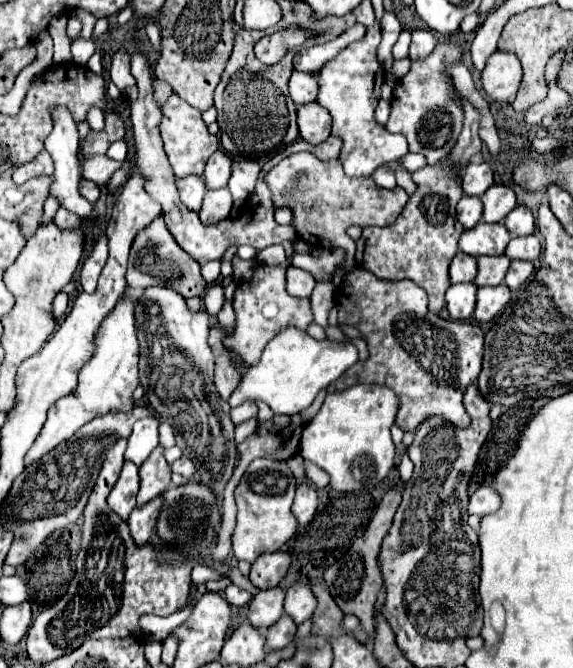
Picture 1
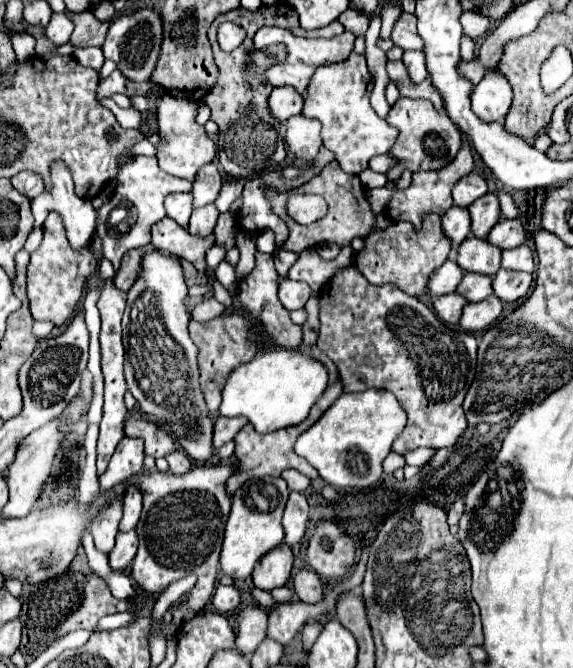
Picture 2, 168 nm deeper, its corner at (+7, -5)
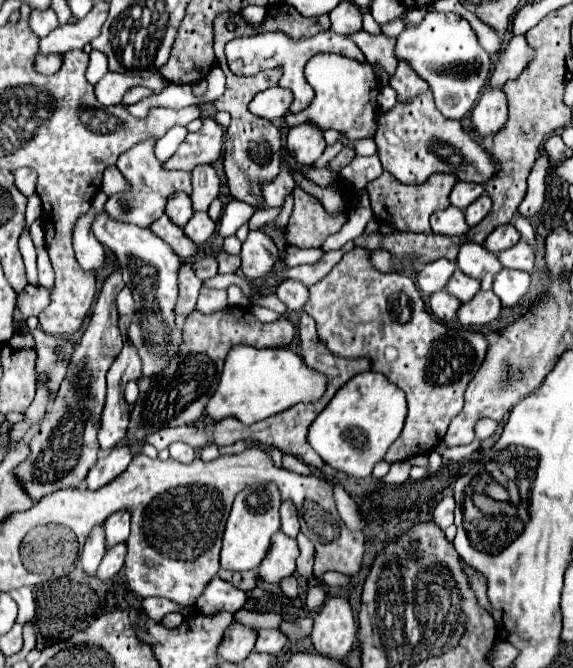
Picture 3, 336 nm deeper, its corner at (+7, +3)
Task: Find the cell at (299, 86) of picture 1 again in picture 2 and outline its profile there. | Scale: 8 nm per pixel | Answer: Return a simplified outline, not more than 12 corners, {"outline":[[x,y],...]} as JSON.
{"outline":[[277,86],[269,96],[271,114],[281,122],[301,114],[303,94]]}

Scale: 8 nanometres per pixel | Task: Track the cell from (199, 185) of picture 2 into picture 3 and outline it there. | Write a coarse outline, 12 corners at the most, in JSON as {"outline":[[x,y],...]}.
{"outline":[[213,166],[193,170],[193,210],[207,212],[219,194]]}

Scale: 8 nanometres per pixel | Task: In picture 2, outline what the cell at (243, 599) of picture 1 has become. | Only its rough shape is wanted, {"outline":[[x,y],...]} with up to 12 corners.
{"outline":[[235,586],[213,592],[213,608],[221,614],[235,610],[241,596]]}

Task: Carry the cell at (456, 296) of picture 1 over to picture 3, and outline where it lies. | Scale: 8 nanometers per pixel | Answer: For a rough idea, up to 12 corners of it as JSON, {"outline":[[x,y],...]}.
{"outline":[[447,290],[435,292],[429,300],[431,314],[449,322],[461,302]]}

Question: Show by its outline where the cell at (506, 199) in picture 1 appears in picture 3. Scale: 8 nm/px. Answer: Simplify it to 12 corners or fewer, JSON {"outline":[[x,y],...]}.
{"outline":[[483,192],[465,210],[465,220],[475,226],[491,210],[491,198]]}

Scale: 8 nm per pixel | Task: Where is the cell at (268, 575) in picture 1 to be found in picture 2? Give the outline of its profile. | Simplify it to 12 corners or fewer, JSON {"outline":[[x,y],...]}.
{"outline":[[283,542],[269,550],[253,570],[259,590],[287,582],[293,552]]}

